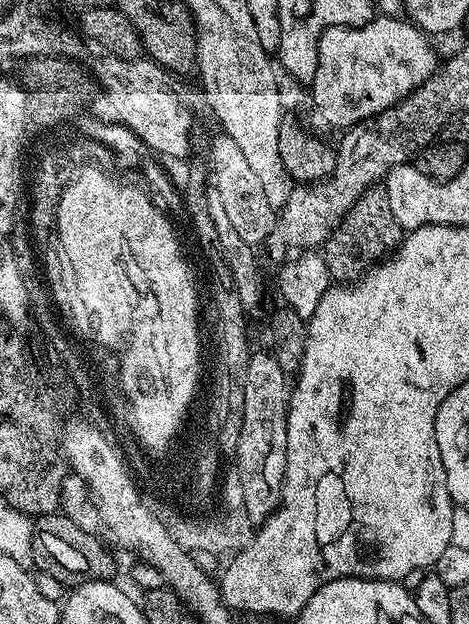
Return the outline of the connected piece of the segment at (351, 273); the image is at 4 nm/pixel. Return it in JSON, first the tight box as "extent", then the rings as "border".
{"extent":[322,183,405,282],"border":[[[382,183],[375,184],[349,210],[349,214],[335,230],[335,235],[327,241],[322,253],[327,269],[335,282],[355,282],[364,276],[380,260],[392,255],[403,240],[405,230],[393,218],[389,210],[389,194]]]}

